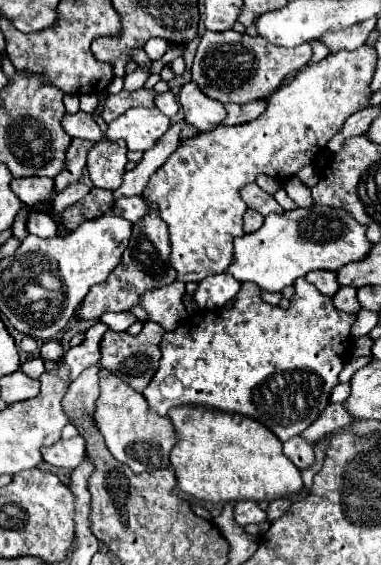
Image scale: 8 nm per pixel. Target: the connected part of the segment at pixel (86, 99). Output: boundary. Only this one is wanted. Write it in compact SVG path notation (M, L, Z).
M82 94L79 98L79 108L80 110L92 113L98 104L97 95L92 94Z

